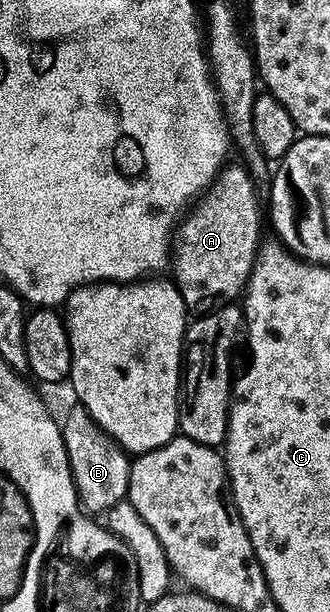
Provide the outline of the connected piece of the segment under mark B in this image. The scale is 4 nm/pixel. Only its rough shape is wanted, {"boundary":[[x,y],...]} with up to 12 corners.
{"boundary":[[73,405],[61,431],[80,505],[127,498],[129,454]]}

